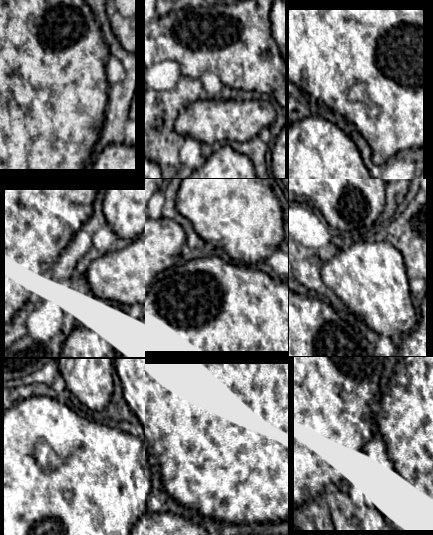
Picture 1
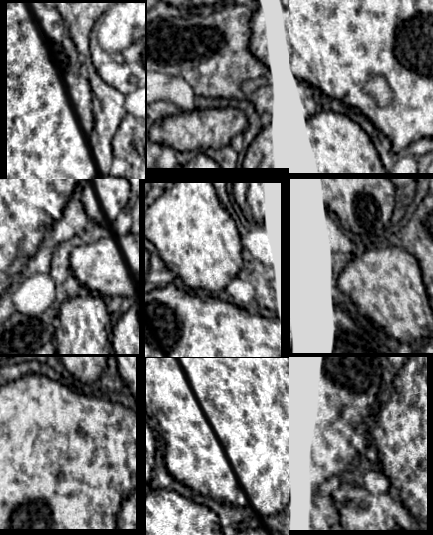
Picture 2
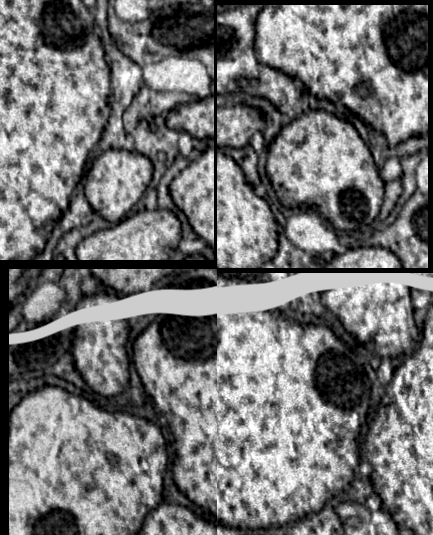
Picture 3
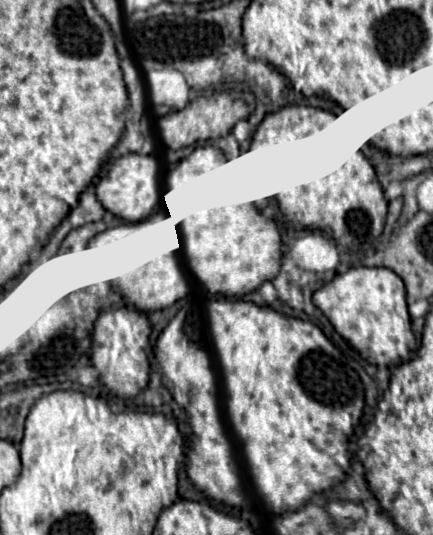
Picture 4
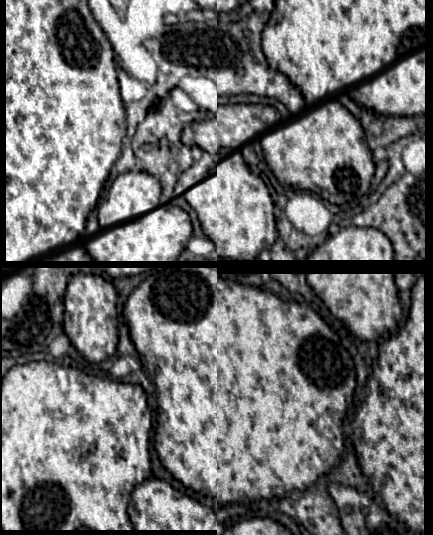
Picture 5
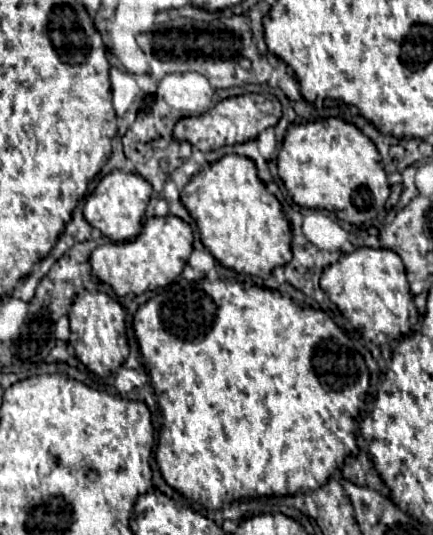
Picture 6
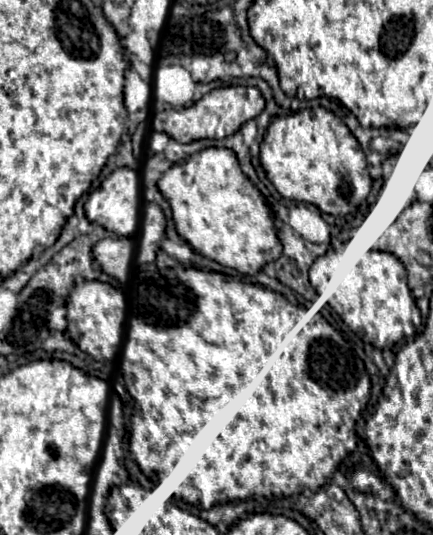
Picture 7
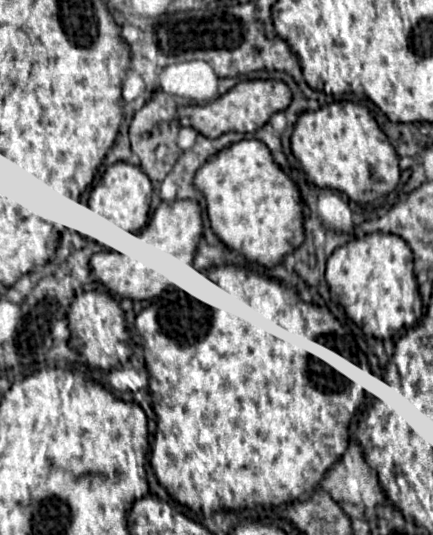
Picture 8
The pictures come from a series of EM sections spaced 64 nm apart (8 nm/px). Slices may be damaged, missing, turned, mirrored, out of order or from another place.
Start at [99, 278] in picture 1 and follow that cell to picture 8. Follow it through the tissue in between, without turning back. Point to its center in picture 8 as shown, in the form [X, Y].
[168, 245]

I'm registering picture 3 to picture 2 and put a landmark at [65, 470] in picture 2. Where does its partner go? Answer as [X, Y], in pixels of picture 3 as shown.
[88, 485]

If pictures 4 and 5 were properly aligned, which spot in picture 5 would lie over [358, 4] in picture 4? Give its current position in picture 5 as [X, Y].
[375, 18]

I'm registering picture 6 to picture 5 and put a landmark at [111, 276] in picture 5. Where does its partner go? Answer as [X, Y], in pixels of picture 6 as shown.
[116, 296]

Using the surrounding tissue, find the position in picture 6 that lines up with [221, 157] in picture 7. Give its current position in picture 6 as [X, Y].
[242, 164]

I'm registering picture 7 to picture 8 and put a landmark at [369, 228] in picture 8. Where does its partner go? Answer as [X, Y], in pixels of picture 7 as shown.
[344, 238]

